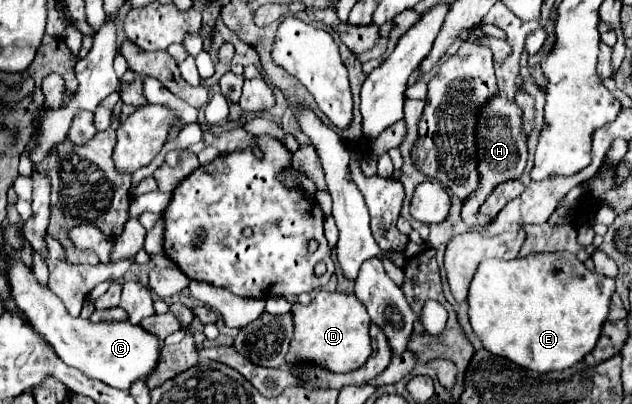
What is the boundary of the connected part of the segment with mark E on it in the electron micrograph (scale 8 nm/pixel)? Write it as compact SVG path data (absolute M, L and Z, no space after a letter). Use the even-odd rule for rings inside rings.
M537 253L537 255L527 255L527 257L517 257L517 259L511 259L511 261L503 261L503 259L485 259L481 261L481 265L477 267L477 273L473 277L473 283L469 287L469 297L467 297L467 303L469 303L469 321L471 321L471 327L473 331L479 335L479 339L483 341L483 347L487 351L491 351L493 355L501 355L501 357L507 357L509 361L525 367L525 369L531 369L531 371L539 371L539 373L547 373L547 371L561 371L561 369L569 369L573 367L575 363L583 361L585 355L589 355L593 351L593 347L597 345L599 341L599 335L601 335L601 327L605 325L607 321L607 315L609 315L609 305L611 305L611 297L615 293L615 279L607 277L607 275L601 275L601 273L595 273L595 271L589 271L573 253Z

